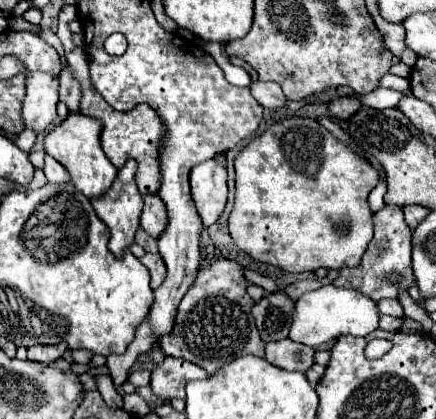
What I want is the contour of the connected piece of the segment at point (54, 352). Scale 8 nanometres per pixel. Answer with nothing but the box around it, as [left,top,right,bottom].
[29,344,67,364]

